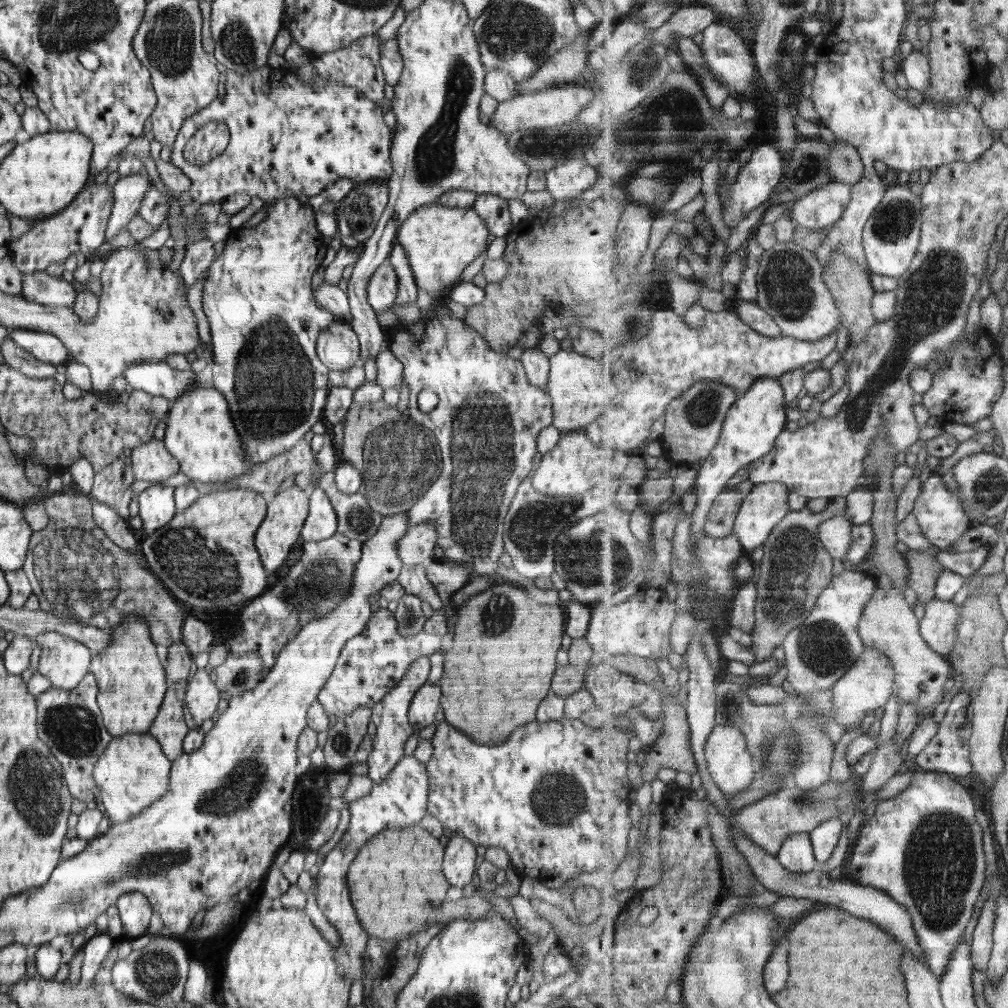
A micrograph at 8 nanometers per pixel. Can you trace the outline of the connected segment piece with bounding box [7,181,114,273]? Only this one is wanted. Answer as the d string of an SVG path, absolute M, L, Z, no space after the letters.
M87 184L76 198L59 213L36 220L32 228L7 246L13 262L23 273L32 273L48 268L50 264L64 263L70 255L78 252L90 256L106 241L106 228L114 198L112 188L104 184Z

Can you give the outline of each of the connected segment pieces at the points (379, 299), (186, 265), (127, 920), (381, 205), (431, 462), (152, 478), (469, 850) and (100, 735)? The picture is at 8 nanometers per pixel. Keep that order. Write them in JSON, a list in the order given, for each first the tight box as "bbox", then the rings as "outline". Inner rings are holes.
[{"bbox":[367,261,398,313],"outline":[[[386,261],[370,277],[367,286],[368,304],[376,313],[390,309],[398,296],[396,270]]]},{"bbox":[179,239,214,288],"outline":[[[210,239],[200,241],[187,244],[186,256],[179,268],[187,288],[194,286],[198,280],[202,280],[204,272],[214,263],[213,242]]]},{"bbox":[117,892,153,938],"outline":[[[140,892],[123,894],[117,900],[117,907],[126,938],[137,938],[147,932],[153,908],[144,894]]]},{"bbox":[335,180,389,252],"outline":[[[386,180],[355,186],[335,209],[338,222],[337,236],[343,248],[355,252],[367,241],[376,228],[389,198]]]},{"bbox":[342,400,442,516],"outline":[[[382,400],[374,405],[353,401],[345,414],[344,440],[342,456],[352,463],[362,475],[363,485],[359,493],[368,504],[384,516],[400,511],[408,511],[410,507],[430,488],[442,471],[441,450],[436,442],[434,432],[424,425],[416,423],[407,412],[401,414],[396,407],[387,406]]]},{"bbox":[131,439,179,483],"outline":[[[163,439],[134,447],[131,452],[133,477],[138,480],[161,483],[179,472],[179,462],[168,452]]]},{"bbox":[443,833,476,889],"outline":[[[456,833],[447,842],[443,860],[446,881],[452,887],[463,889],[470,884],[476,870],[475,844],[468,838]]]},{"bbox":[35,672,113,805],"outline":[[[89,672],[73,689],[50,687],[46,692],[35,696],[37,704],[37,734],[46,743],[50,752],[59,760],[64,770],[67,787],[73,798],[94,805],[100,799],[100,789],[92,776],[94,766],[108,743],[113,738],[106,731],[103,716],[97,705],[98,681]]]}]

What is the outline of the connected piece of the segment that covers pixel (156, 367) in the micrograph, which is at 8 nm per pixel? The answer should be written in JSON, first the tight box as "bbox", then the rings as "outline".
{"bbox":[124,361,198,404],"outline":[[[165,361],[138,362],[126,368],[124,374],[127,386],[133,390],[142,390],[151,396],[163,397],[174,404],[194,382],[198,382],[197,373],[190,370],[172,369]]]}

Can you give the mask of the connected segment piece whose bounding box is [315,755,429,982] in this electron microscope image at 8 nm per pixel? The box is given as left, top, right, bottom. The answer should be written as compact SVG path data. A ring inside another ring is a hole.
M404 755L382 782L373 785L368 796L363 796L349 804L348 828L338 844L328 852L324 863L319 868L315 878L317 904L341 937L341 945L334 947L338 973L342 977L348 977L352 982L360 972L364 973L364 952L367 950L369 935L356 918L356 910L352 906L350 892L346 886L346 872L350 868L350 862L356 858L358 850L368 838L377 835L386 827L408 827L408 825L419 824L422 817L427 814L428 793L426 763L416 760L414 755Z

